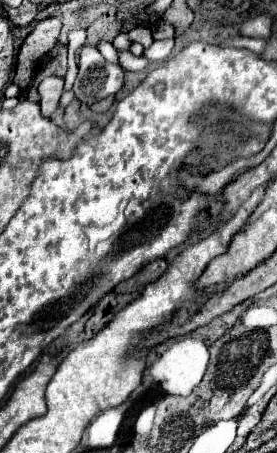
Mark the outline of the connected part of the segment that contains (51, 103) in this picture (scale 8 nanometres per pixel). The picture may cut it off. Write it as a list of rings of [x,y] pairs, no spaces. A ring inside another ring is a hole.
[[[48,76],[40,82],[38,86],[38,94],[40,94],[40,108],[42,108],[42,116],[50,118],[56,108],[58,108],[58,100],[62,96],[62,88],[64,88],[64,80],[58,76]]]

